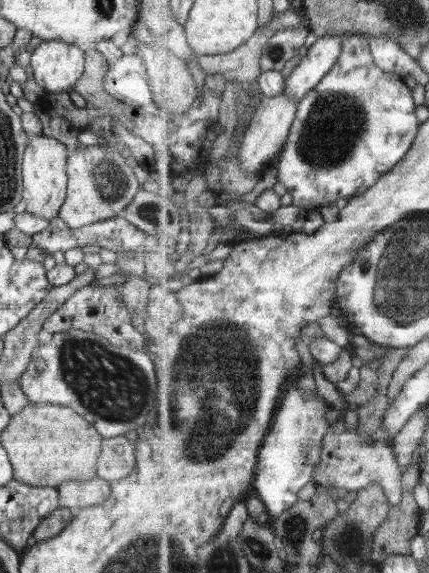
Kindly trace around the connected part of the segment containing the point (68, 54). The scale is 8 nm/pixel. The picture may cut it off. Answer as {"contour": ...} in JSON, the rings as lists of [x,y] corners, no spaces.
{"contour":[[[43,41],[33,50],[29,71],[45,91],[58,93],[74,86],[85,63],[84,50],[75,43]]]}

